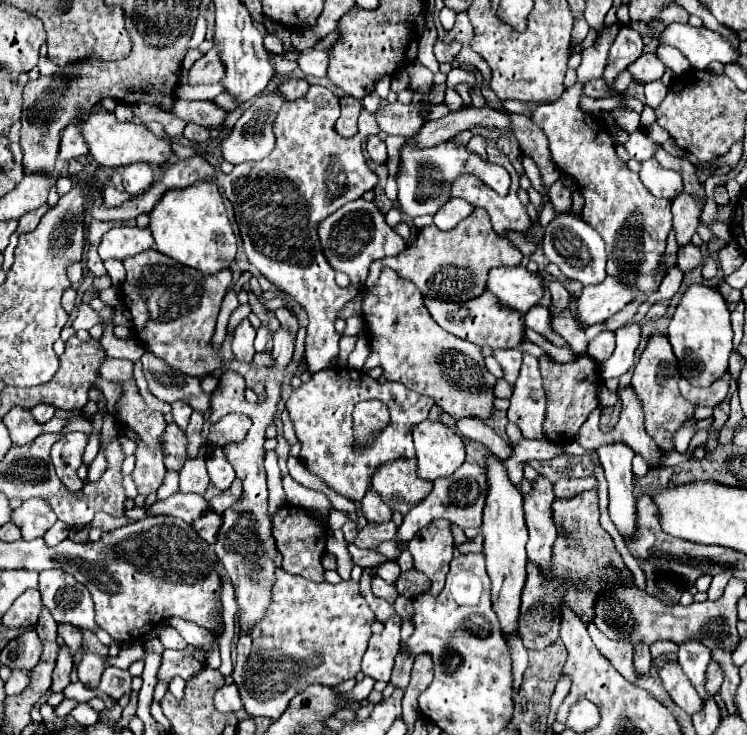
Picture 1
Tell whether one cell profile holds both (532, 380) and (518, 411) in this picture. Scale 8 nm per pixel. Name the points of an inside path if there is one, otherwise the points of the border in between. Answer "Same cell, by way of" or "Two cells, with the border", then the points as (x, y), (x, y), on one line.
Same cell, by way of (522, 394)

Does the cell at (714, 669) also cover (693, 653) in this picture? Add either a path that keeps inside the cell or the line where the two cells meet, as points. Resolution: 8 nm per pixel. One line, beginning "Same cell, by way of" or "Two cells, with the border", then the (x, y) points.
Two cells, with the border (711, 659), (707, 666), (707, 681), (705, 684), (705, 688), (709, 690), (709, 692), (713, 696)

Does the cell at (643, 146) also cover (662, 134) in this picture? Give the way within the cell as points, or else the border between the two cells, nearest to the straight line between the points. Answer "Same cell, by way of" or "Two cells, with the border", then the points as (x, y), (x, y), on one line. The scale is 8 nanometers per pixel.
Two cells, with the border (644, 129), (645, 134), (648, 137), (650, 137), (650, 139), (653, 139), (657, 144), (660, 145)

